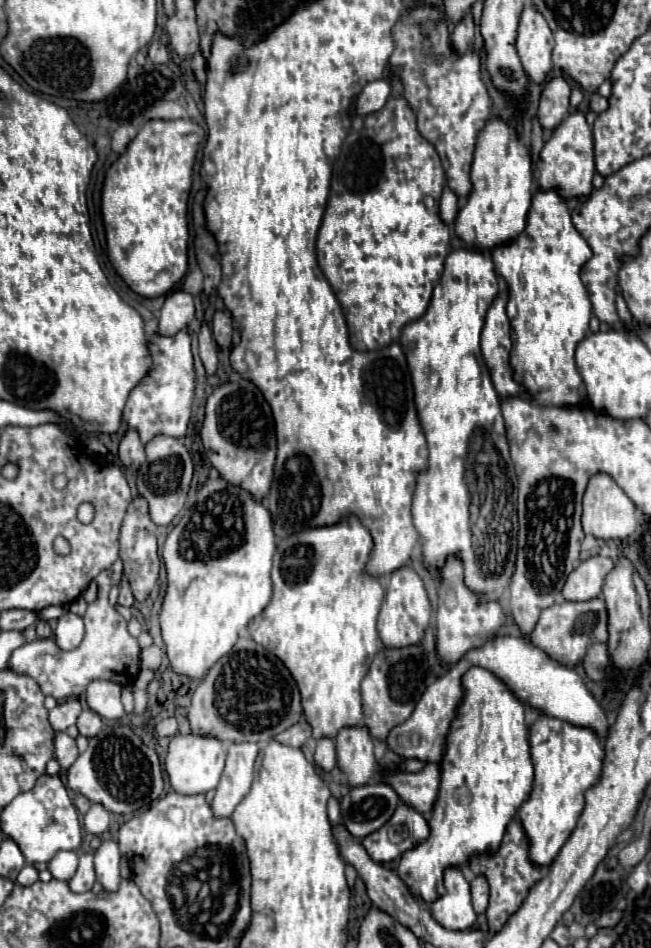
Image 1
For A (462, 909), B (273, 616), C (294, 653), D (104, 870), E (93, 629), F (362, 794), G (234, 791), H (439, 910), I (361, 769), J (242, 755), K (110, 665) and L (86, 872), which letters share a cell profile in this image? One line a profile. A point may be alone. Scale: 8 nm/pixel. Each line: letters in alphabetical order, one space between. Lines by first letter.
A H
B C
D
E K
F
G J
I
L

